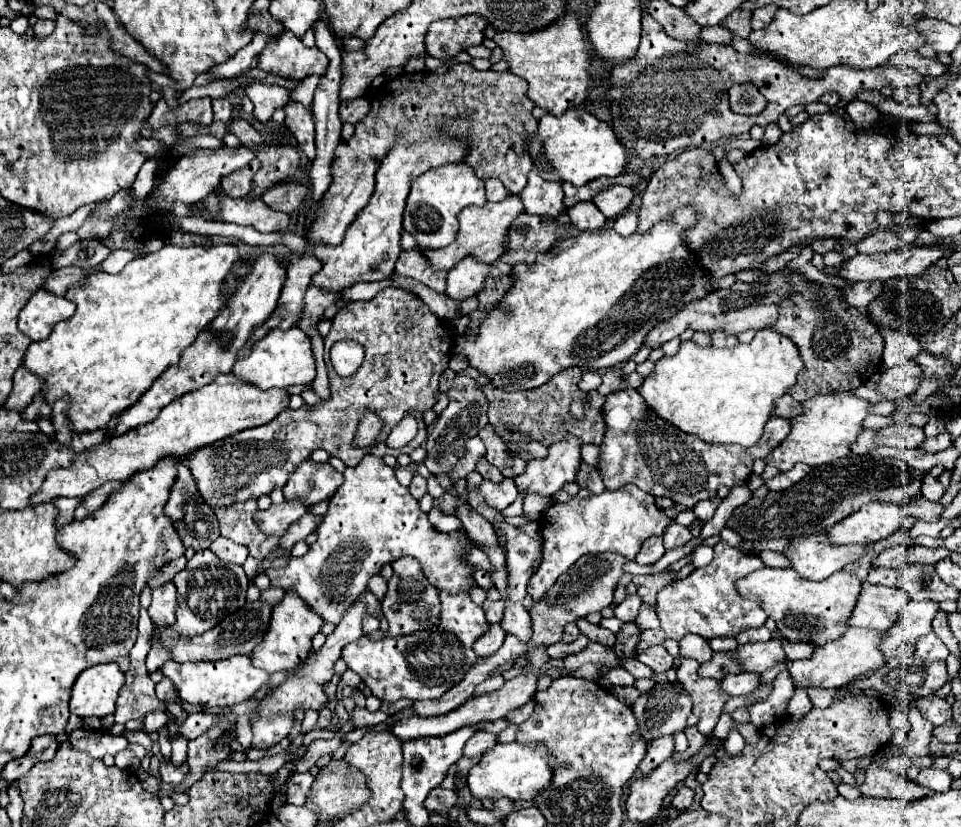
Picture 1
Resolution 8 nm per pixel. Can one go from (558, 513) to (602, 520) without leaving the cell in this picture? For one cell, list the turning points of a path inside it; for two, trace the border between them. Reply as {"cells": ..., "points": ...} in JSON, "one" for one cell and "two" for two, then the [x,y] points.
{"cells":"one","points":[[592,530]]}

